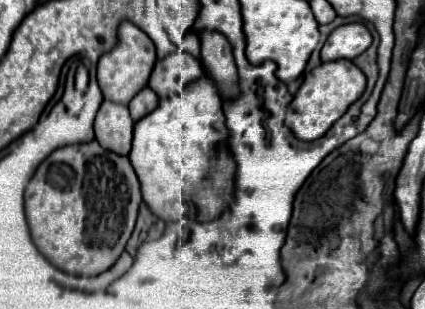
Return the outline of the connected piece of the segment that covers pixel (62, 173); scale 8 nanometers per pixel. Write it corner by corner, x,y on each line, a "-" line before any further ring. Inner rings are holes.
97,141
53,151
25,189
25,215
33,243
51,263
73,275
99,275
123,253
141,205
139,179
129,157
105,151

